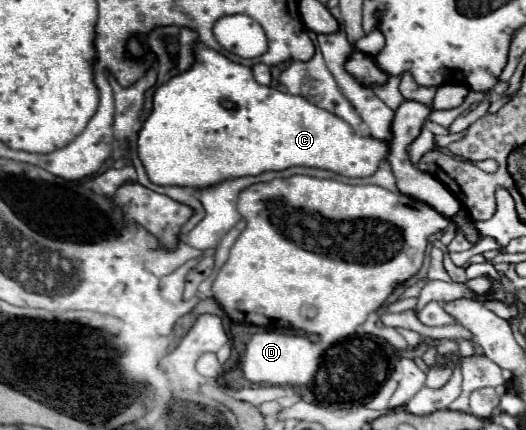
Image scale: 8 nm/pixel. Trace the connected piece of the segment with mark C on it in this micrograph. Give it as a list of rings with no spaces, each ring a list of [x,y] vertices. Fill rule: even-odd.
[[[196,42],[192,52],[194,64],[154,90],[152,112],[138,132],[138,158],[152,184],[206,188],[224,180],[258,176],[268,170],[286,170],[292,166],[324,168],[342,176],[360,178],[372,176],[380,166],[380,160],[386,158],[386,144],[376,142],[376,138],[354,134],[348,122],[328,110],[318,108],[302,96],[258,84],[252,76],[252,68],[232,62],[202,42]],[[224,100],[230,100],[234,108],[224,108]]]

